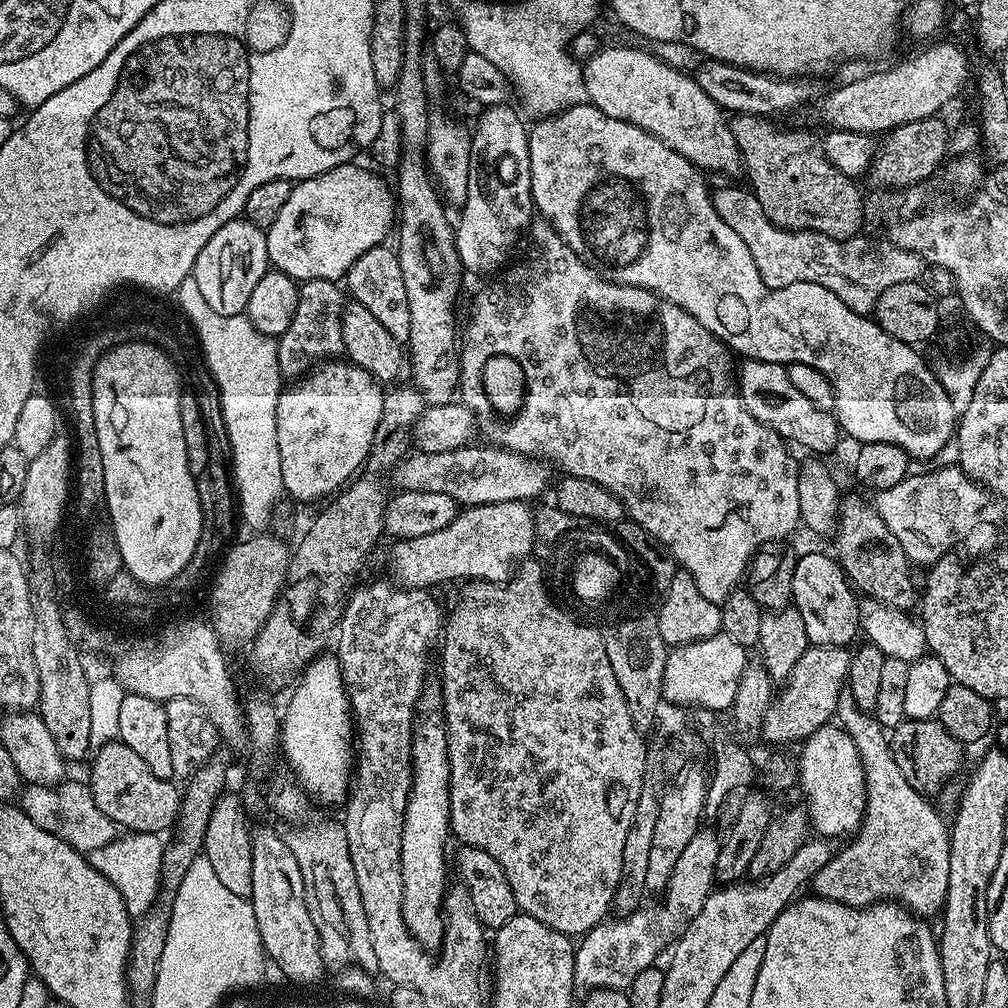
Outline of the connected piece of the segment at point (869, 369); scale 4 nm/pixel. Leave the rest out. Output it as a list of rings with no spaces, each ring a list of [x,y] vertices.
[[[590,102],[576,104],[565,112],[557,112],[555,116],[537,119],[535,123],[536,125],[532,124],[528,128],[532,203],[535,211],[554,226],[556,233],[564,239],[566,246],[570,246],[570,250],[574,250],[574,254],[578,254],[587,264],[591,264],[600,275],[608,280],[615,280],[617,284],[645,288],[682,306],[686,314],[698,318],[698,322],[702,322],[702,326],[706,326],[710,334],[714,334],[722,343],[728,345],[733,353],[741,352],[741,357],[785,366],[789,364],[814,366],[814,370],[826,374],[826,378],[832,383],[836,399],[834,415],[840,423],[841,433],[845,437],[853,436],[860,444],[890,442],[892,446],[902,446],[902,450],[906,450],[906,454],[913,461],[928,462],[936,457],[947,443],[954,440],[954,431],[958,426],[958,411],[953,407],[946,390],[940,385],[937,373],[932,368],[928,369],[927,362],[916,353],[919,351],[911,344],[898,342],[898,338],[890,338],[890,334],[886,334],[886,330],[882,330],[882,326],[878,326],[875,319],[850,310],[850,306],[846,306],[846,302],[842,302],[838,294],[826,290],[826,286],[818,286],[818,282],[794,282],[794,286],[785,288],[766,286],[766,282],[762,282],[762,274],[758,274],[758,266],[754,264],[754,257],[750,254],[746,242],[742,242],[742,238],[738,238],[738,233],[722,220],[718,210],[714,210],[710,187],[708,188],[707,182],[704,181],[705,173],[694,167],[686,158],[682,158],[678,150],[666,146],[666,142],[662,142],[654,134],[630,122],[602,114],[602,110],[598,110]]]

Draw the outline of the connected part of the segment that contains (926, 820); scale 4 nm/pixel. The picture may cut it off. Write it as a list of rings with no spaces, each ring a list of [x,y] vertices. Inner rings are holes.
[[[851,691],[840,693],[835,719],[839,727],[850,734],[854,746],[858,746],[858,754],[862,758],[864,785],[868,795],[868,805],[864,811],[864,822],[859,832],[847,841],[844,849],[837,851],[814,874],[810,888],[822,900],[838,902],[851,908],[869,908],[871,904],[895,902],[908,909],[917,918],[932,918],[944,907],[946,886],[950,882],[950,835],[949,825],[936,813],[936,808],[927,800],[925,793],[919,788],[910,786],[902,774],[898,762],[894,762],[894,754],[889,733],[876,721],[871,712],[864,712],[856,703]]]

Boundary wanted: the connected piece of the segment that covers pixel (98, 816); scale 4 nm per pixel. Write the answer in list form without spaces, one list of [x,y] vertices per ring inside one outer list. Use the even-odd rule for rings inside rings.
[[[64,782],[59,786],[29,783],[19,797],[19,807],[24,809],[30,822],[35,822],[42,826],[42,830],[54,834],[54,838],[62,838],[62,842],[74,846],[74,850],[79,852],[91,854],[94,850],[114,842],[118,835],[118,825],[106,818],[102,810],[98,810],[98,802],[94,802],[91,787],[87,783],[68,783]]]

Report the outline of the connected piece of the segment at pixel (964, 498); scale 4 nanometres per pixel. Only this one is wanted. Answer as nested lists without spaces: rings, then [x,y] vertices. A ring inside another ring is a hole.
[[[958,466],[933,467],[931,471],[921,476],[909,474],[898,486],[890,486],[890,490],[882,490],[874,496],[874,506],[882,522],[886,522],[894,538],[902,542],[909,561],[913,565],[931,566],[956,550],[959,544],[972,558],[991,553],[1001,543],[1000,523],[1004,520],[1001,505],[987,488],[970,479]]]

